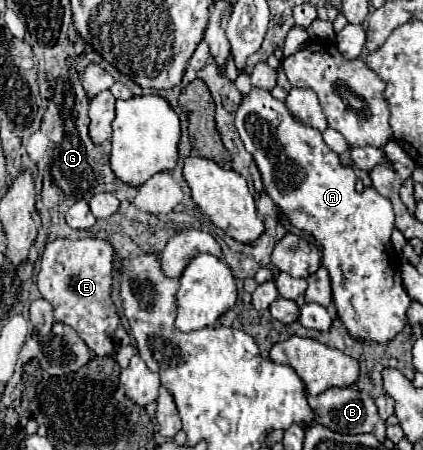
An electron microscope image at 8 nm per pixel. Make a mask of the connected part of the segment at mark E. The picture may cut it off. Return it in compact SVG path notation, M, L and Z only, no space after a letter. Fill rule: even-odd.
M56 239L46 245L40 273L38 289L44 299L54 305L54 319L70 325L96 355L110 355L114 351L114 333L120 325L116 309L110 301L112 285L112 261L114 249L102 239Z

